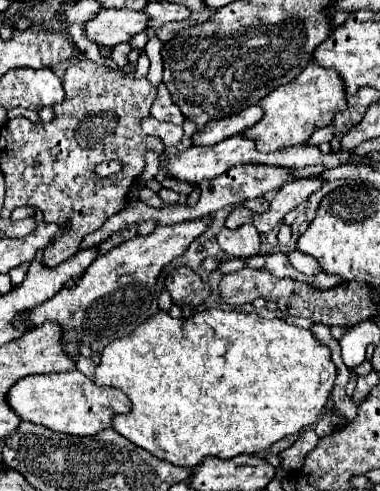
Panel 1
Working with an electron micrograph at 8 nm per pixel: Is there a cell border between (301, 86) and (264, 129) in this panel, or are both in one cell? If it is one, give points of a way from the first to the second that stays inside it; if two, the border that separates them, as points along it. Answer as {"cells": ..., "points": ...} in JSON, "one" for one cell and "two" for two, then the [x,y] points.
{"cells":"one","points":[[276,103]]}

